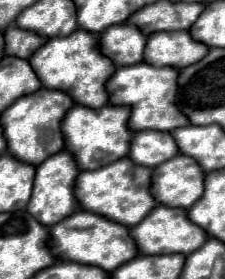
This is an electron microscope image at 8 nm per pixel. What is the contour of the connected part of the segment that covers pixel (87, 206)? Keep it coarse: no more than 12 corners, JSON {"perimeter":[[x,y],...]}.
{"perimeter":[[123,157],[75,179],[85,211],[133,227],[155,207],[151,169]]}

